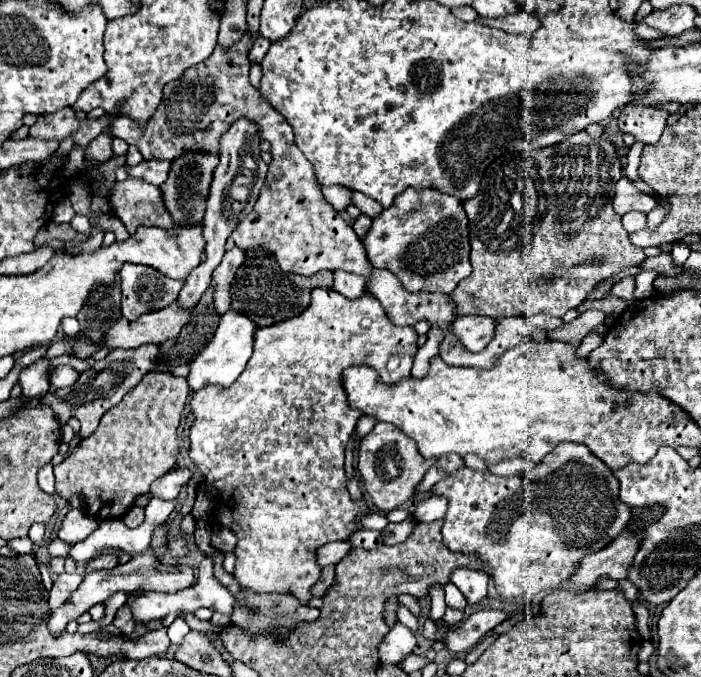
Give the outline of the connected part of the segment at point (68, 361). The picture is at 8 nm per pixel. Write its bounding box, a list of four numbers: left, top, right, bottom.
[50,356,82,372]

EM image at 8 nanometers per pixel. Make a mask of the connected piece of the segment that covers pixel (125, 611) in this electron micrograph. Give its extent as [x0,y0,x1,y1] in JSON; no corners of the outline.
[112,605,135,636]

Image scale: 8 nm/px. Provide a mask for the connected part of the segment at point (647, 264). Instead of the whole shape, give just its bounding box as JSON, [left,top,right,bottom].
[640,254,682,276]

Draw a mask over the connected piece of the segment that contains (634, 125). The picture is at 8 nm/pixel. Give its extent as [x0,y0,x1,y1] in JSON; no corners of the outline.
[618,106,668,144]

